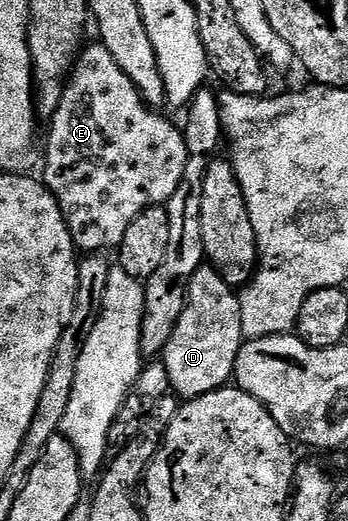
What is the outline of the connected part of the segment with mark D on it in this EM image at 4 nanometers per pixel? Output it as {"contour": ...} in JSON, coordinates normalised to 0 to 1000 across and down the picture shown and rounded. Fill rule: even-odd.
{"contour":[[[589,507],[555,530],[537,562],[537,580],[511,610],[509,630],[468,678],[489,729],[489,741],[503,756],[514,756],[529,770],[549,770],[595,758],[606,750],[649,743],[672,724],[681,679],[701,656],[693,622],[693,587],[684,562],[672,551],[647,543],[618,514]]]}

